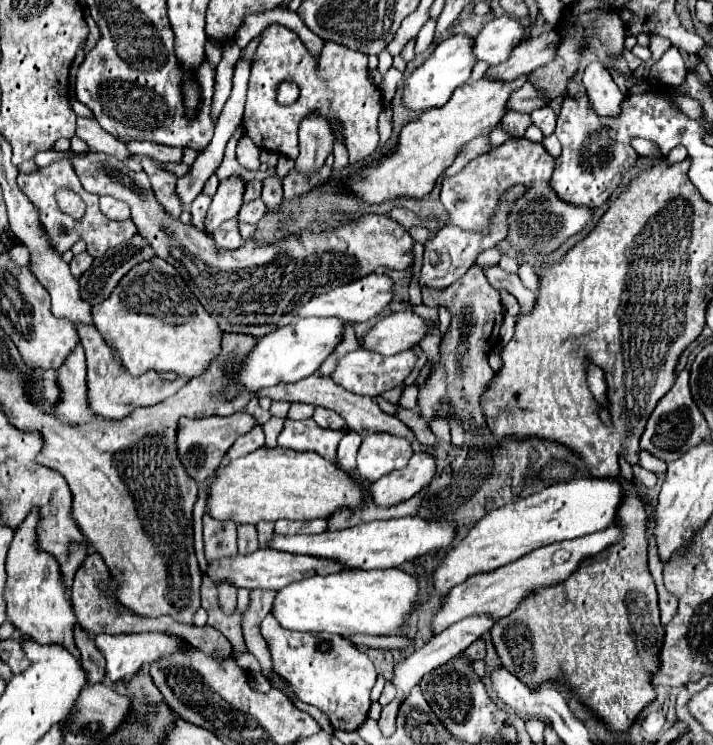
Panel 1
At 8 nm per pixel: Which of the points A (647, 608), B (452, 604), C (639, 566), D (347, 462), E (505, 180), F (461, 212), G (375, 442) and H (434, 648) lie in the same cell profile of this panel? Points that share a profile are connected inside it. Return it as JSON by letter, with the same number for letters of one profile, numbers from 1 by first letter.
{"A":1,"B":2,"C":1,"D":3,"E":4,"F":4,"G":5,"H":6}

